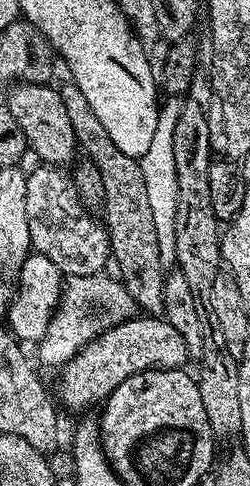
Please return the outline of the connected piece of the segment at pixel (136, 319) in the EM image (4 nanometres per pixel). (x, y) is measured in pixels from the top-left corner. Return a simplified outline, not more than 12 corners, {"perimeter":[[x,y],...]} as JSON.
{"perimeter":[[163,316],[105,328],[63,365],[61,406],[99,406],[130,375],[179,369]]}

